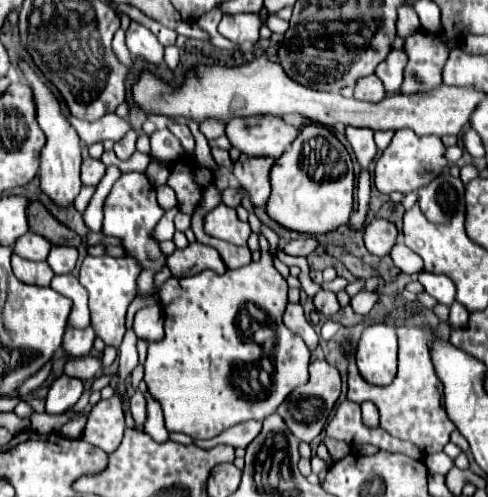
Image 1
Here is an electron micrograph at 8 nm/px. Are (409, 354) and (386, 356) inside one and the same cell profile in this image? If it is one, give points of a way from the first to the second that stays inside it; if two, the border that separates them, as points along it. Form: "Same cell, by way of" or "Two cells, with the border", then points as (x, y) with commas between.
Two cells, with the border (355, 355), (360, 375), (365, 379), (365, 382), (379, 386), (389, 385), (397, 373), (399, 347), (398, 336), (395, 332)

